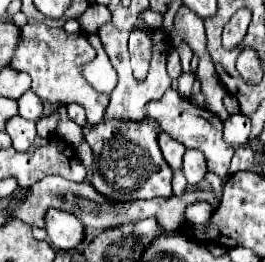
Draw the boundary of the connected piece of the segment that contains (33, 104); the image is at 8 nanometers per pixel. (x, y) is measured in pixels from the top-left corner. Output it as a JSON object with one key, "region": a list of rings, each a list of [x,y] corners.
{"region":[[[27,90],[27,94],[23,94],[23,96],[17,100],[17,104],[19,104],[19,116],[21,116],[21,118],[39,120],[39,116],[41,116],[41,112],[43,112],[43,104],[41,104],[41,100],[39,100],[31,90]]]}

